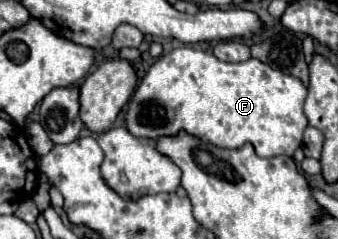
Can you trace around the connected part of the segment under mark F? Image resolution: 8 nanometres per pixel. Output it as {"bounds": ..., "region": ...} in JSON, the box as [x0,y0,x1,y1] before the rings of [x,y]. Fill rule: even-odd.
{"bounds":[126,45,308,157],"region":[[[184,45],[156,59],[156,63],[146,71],[142,83],[128,101],[126,127],[134,137],[144,141],[174,137],[184,129],[188,135],[194,135],[214,147],[240,149],[244,143],[250,143],[258,157],[290,157],[300,147],[302,133],[308,125],[308,119],[302,111],[306,93],[308,89],[300,79],[280,73],[258,59],[248,59],[244,63],[224,63],[208,51],[198,51]]]}

